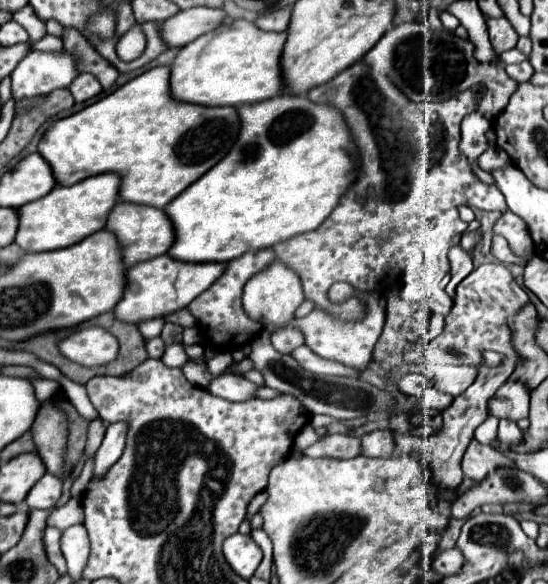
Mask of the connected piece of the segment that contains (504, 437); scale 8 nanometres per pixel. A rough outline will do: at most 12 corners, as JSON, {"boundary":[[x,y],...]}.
{"boundary":[[499,421],[503,451],[523,445],[525,431],[511,421]]}

